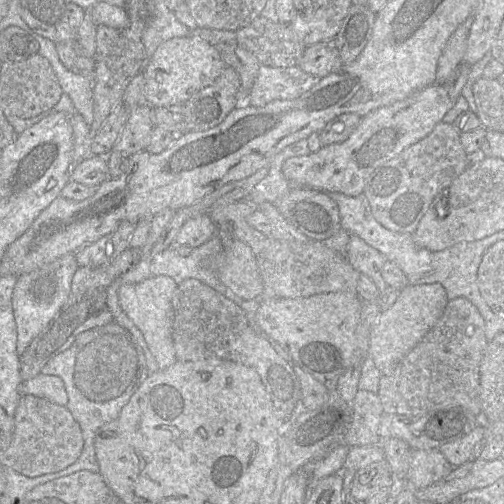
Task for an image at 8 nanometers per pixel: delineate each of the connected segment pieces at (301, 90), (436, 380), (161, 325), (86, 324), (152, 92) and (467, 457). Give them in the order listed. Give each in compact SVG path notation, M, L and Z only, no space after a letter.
M260 65L256 80L247 94L247 102L240 104L248 104L253 107L263 107L273 100L292 100L300 97L309 91L319 78L304 72L297 66L286 68L276 68Z
M465 298L451 299L435 325L398 363L389 375L382 375L377 395L384 414L417 418L445 408L462 407L475 417L482 412L480 366L487 347L485 324L477 308Z
M166 275L151 276L137 284L123 284L118 290L119 304L134 325L141 331L155 358L159 370L165 370L176 361L172 338L172 297L178 284Z
M91 288L82 294L71 293L67 303L50 323L31 341L20 355L20 375L26 382L38 374L58 354L71 347L76 337L84 331L105 326L113 321L113 315L107 308L107 288Z
M196 36L174 37L162 42L143 69L143 101L151 106L183 104L194 93L212 84L225 67L215 46Z
M476 425L465 437L441 446L438 451L453 467L459 467L459 465L474 461L478 457L484 433L485 429Z

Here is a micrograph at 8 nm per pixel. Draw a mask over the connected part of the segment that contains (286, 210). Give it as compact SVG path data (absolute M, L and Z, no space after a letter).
M293 188L276 205L282 216L310 240L325 241L341 229L338 205L325 192Z

